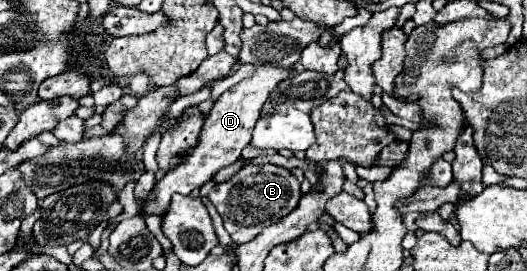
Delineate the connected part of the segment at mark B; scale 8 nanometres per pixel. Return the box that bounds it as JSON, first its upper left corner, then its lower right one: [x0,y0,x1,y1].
[209,164,301,244]

